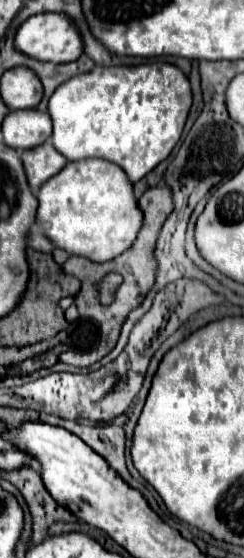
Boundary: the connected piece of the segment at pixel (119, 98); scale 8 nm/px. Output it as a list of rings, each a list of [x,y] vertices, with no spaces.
[[[153,62],[139,66],[95,66],[87,74],[79,74],[63,82],[49,100],[49,116],[53,120],[51,142],[69,162],[83,158],[101,158],[117,164],[135,184],[163,162],[181,138],[191,108],[191,86],[187,76],[171,64]]]

